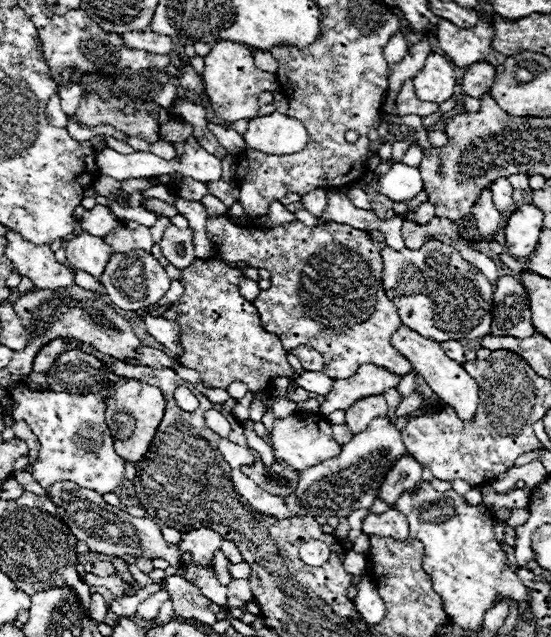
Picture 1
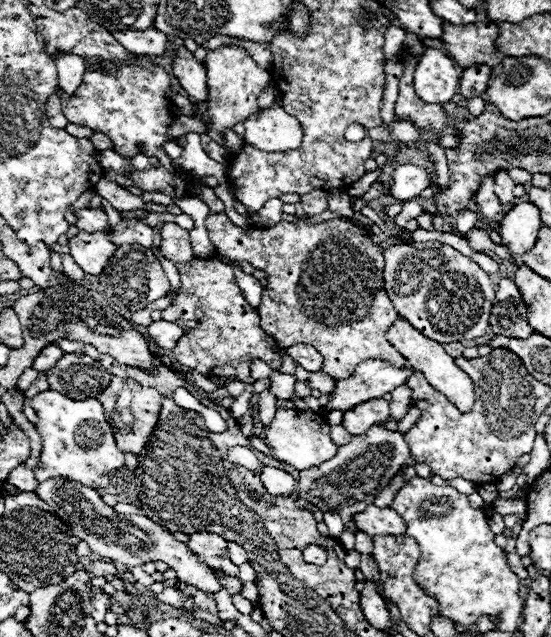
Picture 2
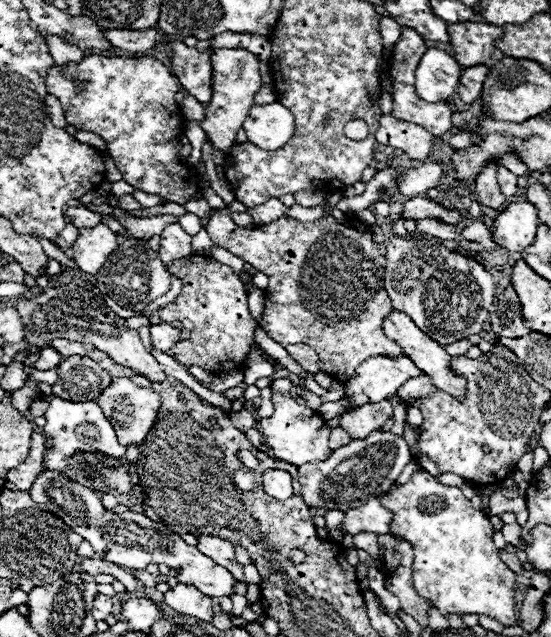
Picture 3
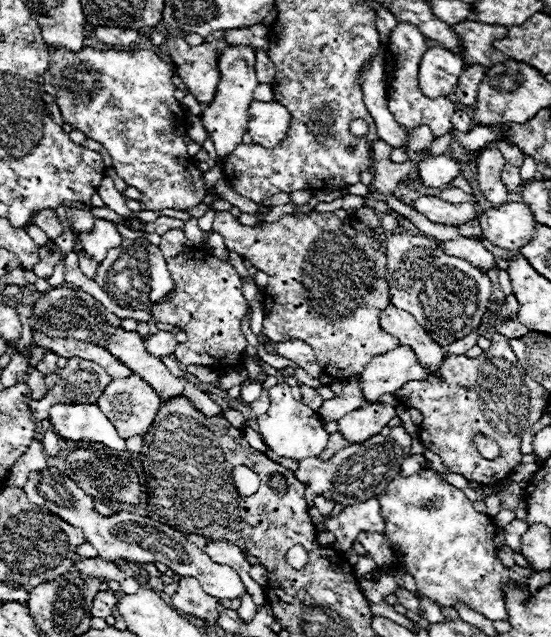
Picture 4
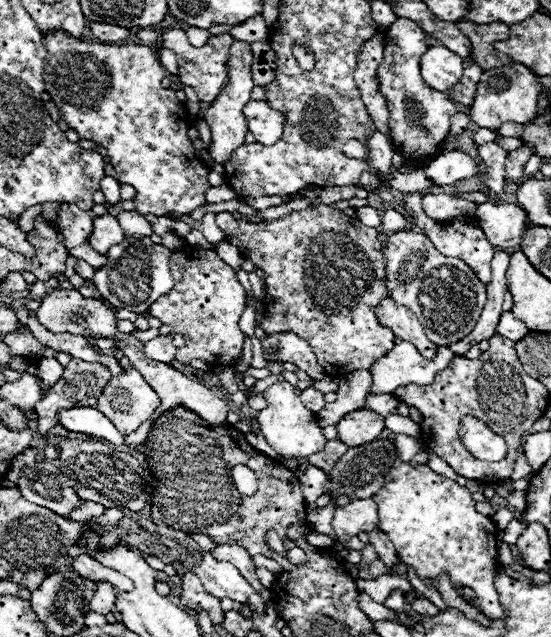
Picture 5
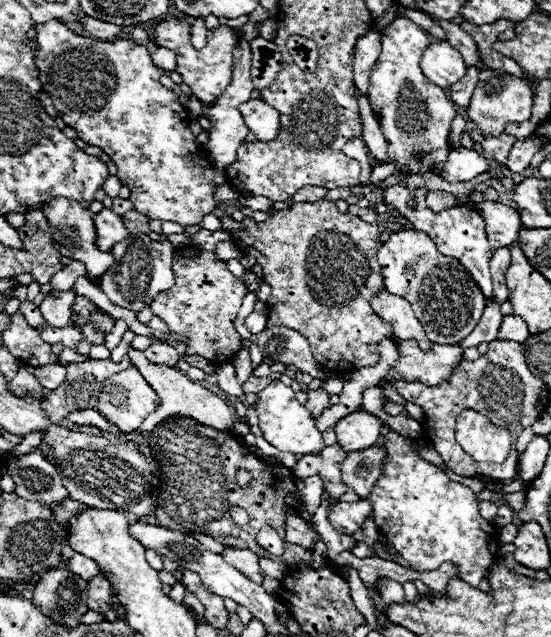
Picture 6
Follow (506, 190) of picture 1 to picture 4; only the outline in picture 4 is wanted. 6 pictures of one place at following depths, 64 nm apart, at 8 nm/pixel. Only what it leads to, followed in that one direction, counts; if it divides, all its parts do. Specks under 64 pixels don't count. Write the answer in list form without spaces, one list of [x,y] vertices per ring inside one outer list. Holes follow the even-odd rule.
[[[506,164],[506,166],[502,168],[502,182],[504,182],[504,186],[506,186],[508,192],[514,192],[514,190],[522,184],[522,180],[520,180],[520,170]]]

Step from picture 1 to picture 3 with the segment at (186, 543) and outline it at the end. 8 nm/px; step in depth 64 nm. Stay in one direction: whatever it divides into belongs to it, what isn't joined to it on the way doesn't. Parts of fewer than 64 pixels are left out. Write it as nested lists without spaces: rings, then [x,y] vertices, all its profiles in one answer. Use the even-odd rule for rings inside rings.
[[[200,534],[196,536],[196,548],[206,554],[212,562],[218,562],[218,566],[224,566],[230,574],[234,574],[236,580],[244,580],[244,566],[234,560],[234,546],[228,540],[222,540],[218,536],[206,536]]]

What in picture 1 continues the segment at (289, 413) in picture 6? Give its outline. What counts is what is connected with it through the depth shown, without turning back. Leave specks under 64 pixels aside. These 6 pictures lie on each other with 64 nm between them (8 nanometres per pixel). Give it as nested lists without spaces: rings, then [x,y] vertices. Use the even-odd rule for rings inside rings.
[[[296,412],[296,414],[292,414],[292,416],[284,418],[284,420],[276,420],[272,436],[270,436],[270,444],[274,448],[276,460],[282,460],[290,468],[302,472],[302,470],[306,470],[306,468],[310,468],[310,466],[314,466],[318,462],[336,458],[340,454],[342,446],[332,438],[330,424],[324,430],[320,430],[318,420],[320,420],[320,416],[312,414],[312,412]]]

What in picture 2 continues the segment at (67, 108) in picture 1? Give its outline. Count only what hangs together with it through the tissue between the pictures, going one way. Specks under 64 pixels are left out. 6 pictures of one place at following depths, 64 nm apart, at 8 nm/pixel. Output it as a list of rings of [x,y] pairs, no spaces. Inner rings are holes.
[[[64,54],[62,58],[56,60],[56,68],[58,68],[58,86],[62,88],[64,96],[70,100],[82,84],[86,62],[82,62],[82,58],[78,56]]]

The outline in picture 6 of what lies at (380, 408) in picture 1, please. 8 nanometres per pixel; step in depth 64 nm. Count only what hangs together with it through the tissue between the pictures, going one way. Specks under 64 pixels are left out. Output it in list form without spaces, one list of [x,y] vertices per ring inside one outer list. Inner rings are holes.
[[[354,412],[338,420],[334,430],[338,436],[338,444],[346,452],[354,452],[354,450],[362,450],[366,446],[376,444],[380,426],[382,426],[382,420],[378,416],[370,412]]]

